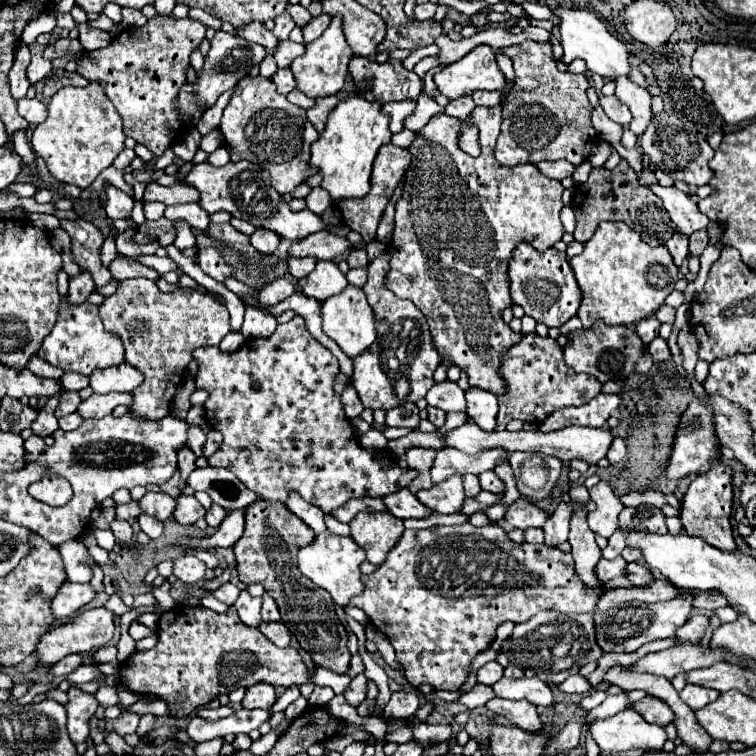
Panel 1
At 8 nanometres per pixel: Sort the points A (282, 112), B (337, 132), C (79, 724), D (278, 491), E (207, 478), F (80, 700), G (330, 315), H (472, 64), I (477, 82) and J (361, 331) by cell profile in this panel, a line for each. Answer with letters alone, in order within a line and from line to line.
A
B
C F
D
E
G J
H I

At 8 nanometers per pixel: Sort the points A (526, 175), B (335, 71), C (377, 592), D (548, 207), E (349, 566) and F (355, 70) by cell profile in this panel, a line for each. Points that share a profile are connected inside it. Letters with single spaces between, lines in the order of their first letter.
A D
B
C
E
F

